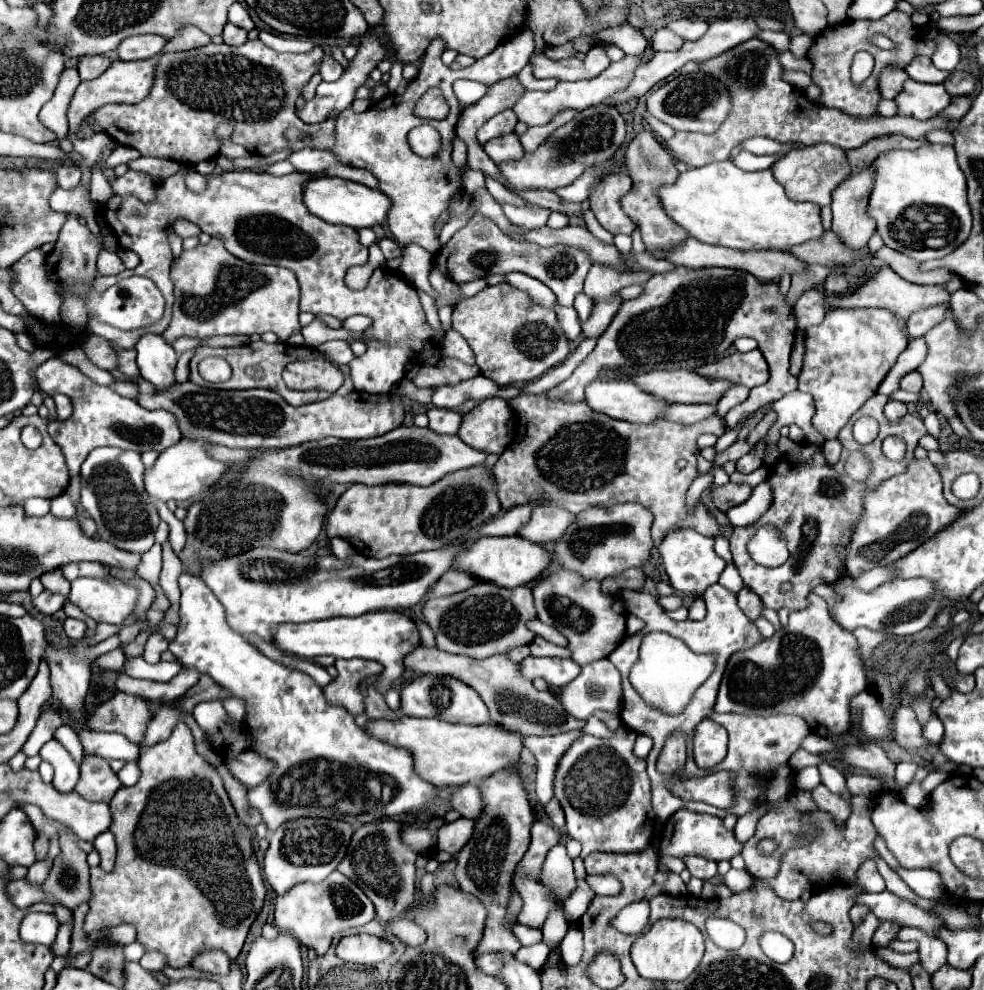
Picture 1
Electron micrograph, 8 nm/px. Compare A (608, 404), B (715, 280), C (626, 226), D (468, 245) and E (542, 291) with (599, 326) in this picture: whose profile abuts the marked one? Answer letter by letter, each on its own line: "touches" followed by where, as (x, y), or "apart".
A: apart
B: touches (612, 319)
C: apart
D: touches (586, 277)
E: apart

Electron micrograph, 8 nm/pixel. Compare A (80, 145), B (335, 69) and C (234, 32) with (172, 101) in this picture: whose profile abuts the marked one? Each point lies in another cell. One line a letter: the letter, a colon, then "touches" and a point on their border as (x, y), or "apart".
A: touches (107, 134)
B: touches (320, 61)
C: touches (235, 45)

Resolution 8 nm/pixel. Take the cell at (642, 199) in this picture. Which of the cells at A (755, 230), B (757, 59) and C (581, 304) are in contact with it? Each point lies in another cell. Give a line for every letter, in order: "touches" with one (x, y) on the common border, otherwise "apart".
A: touches (665, 208)
B: touches (669, 151)
C: apart

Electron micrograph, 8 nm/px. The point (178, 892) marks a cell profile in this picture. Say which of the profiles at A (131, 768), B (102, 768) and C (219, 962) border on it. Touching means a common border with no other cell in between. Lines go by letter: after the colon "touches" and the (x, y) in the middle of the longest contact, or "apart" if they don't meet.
A: touches (138, 779)
B: touches (114, 793)
C: touches (214, 950)

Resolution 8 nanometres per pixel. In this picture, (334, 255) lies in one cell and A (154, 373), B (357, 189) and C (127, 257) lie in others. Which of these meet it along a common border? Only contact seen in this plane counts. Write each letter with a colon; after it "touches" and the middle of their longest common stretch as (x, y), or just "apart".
A: touches (147, 334)
B: touches (320, 217)
C: touches (131, 251)

